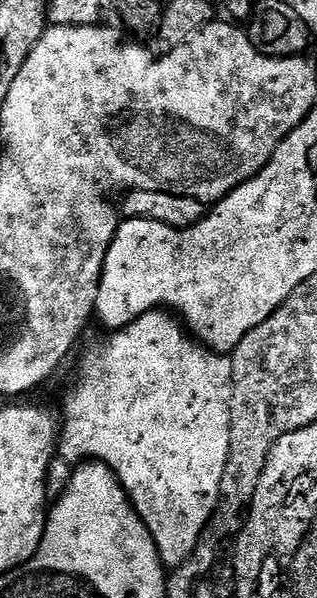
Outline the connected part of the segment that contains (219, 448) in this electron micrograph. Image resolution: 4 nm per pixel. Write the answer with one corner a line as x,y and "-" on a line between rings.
169,311
145,313
127,327
110,332
108,336
109,338
98,349
91,350
81,361
81,374
77,377
77,386
65,397
65,421
63,417
59,425
56,452
71,463
81,463
86,459
92,459
111,467
113,474
125,488
125,493
135,507
135,511
141,516
147,529
151,531
151,539
155,539
162,562
166,566
176,567
192,555
201,533
206,530
206,525
209,524
220,499
220,480
223,479
223,471
227,467
229,444
231,443
229,404
233,394
233,363
226,354
216,353
214,349
208,349
200,341
190,336
184,324

